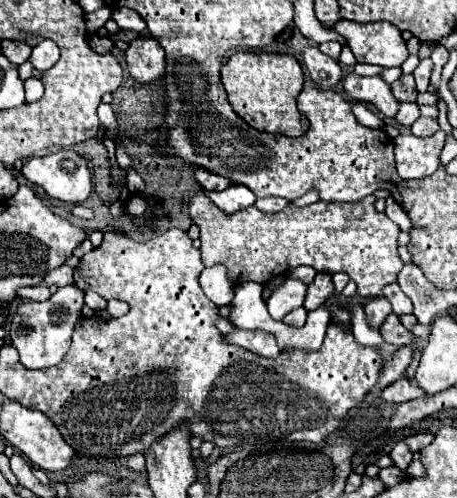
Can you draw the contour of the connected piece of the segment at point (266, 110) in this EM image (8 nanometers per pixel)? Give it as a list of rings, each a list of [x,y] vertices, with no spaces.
[[[234,53],[222,67],[222,83],[232,109],[254,129],[300,137],[308,131],[308,119],[298,111],[296,97],[302,91],[304,73],[296,57],[286,53]]]

